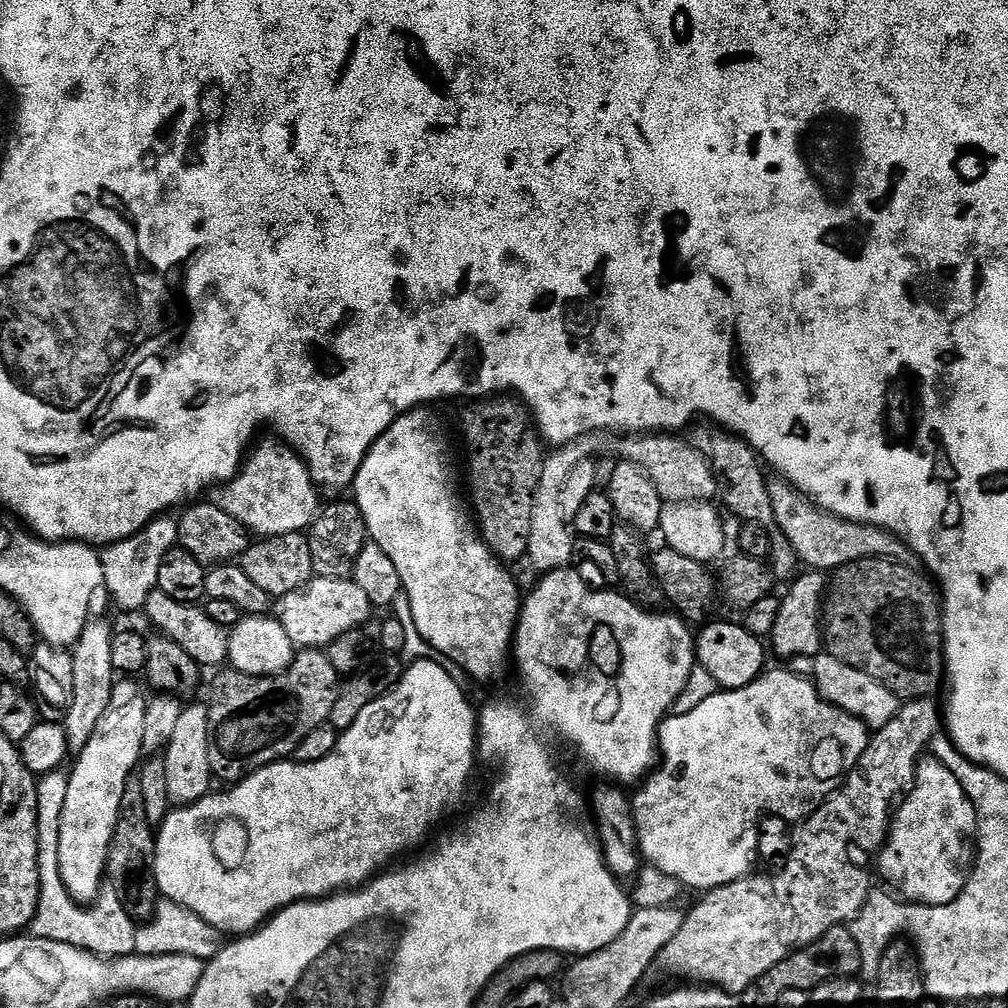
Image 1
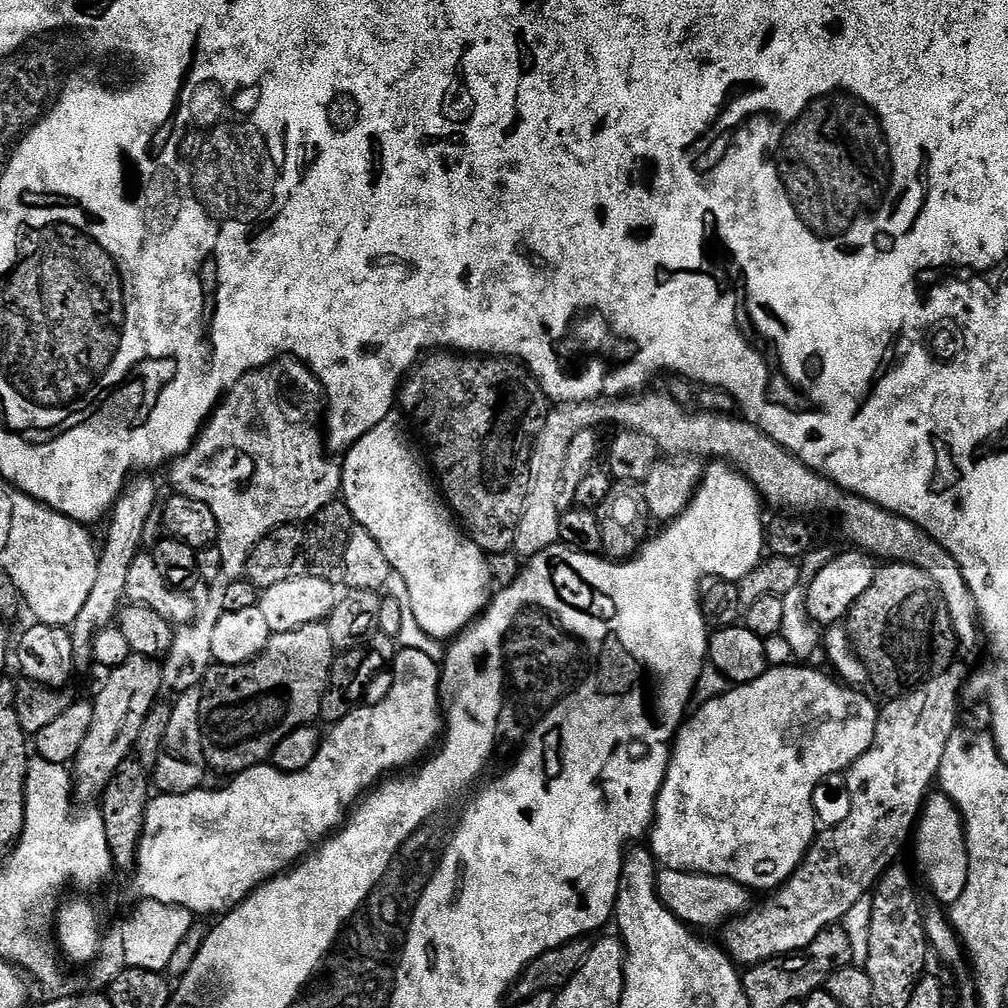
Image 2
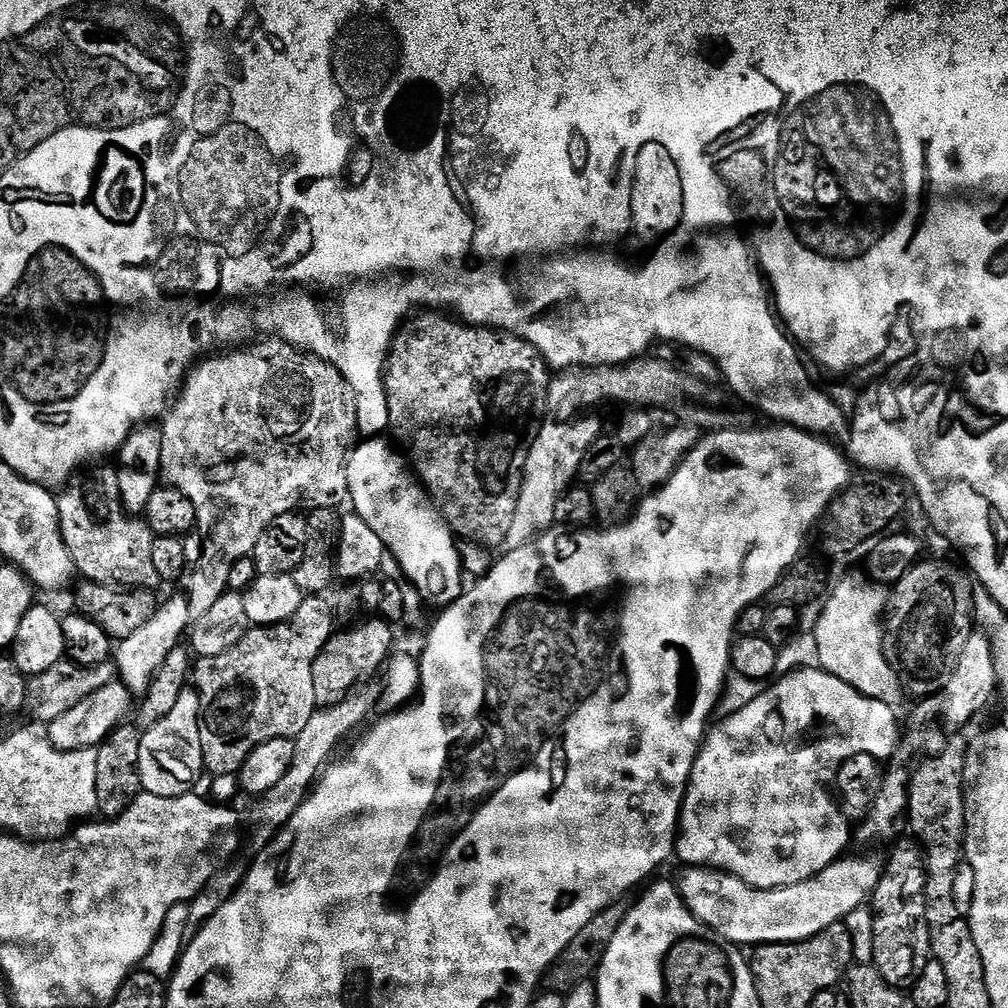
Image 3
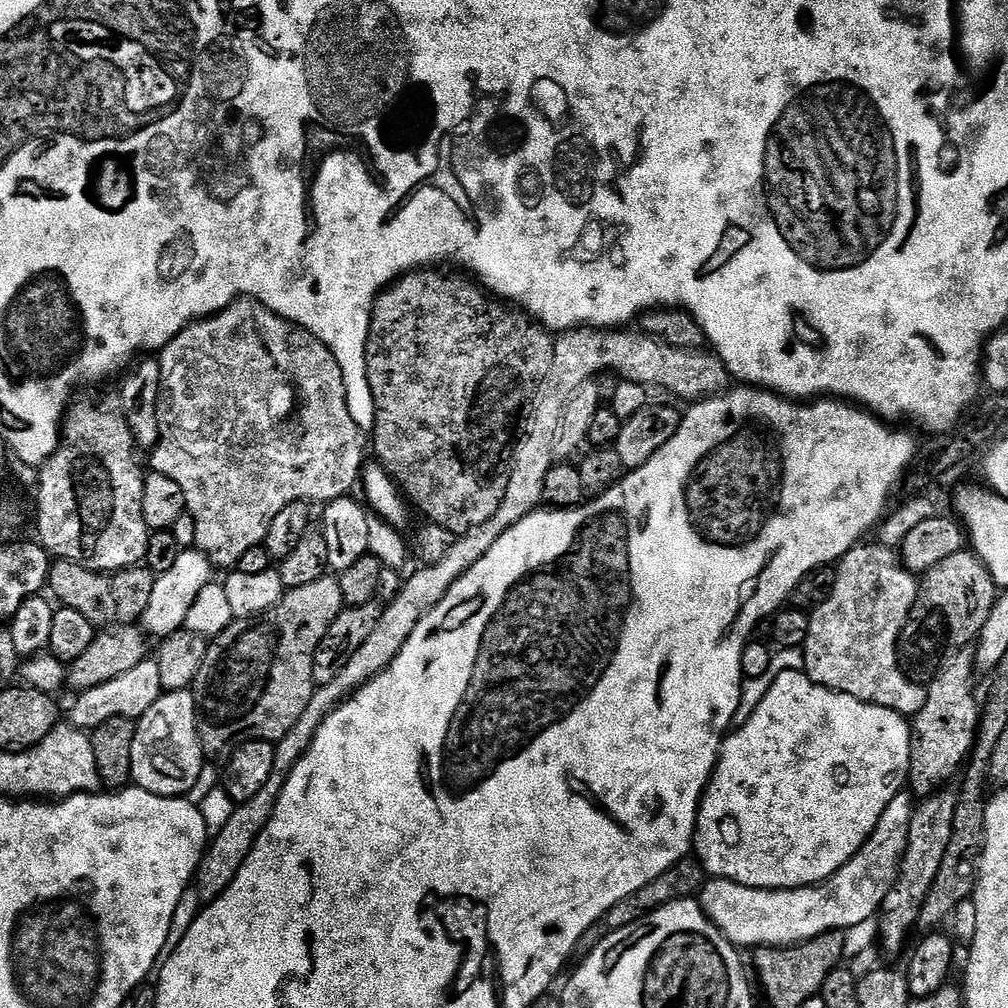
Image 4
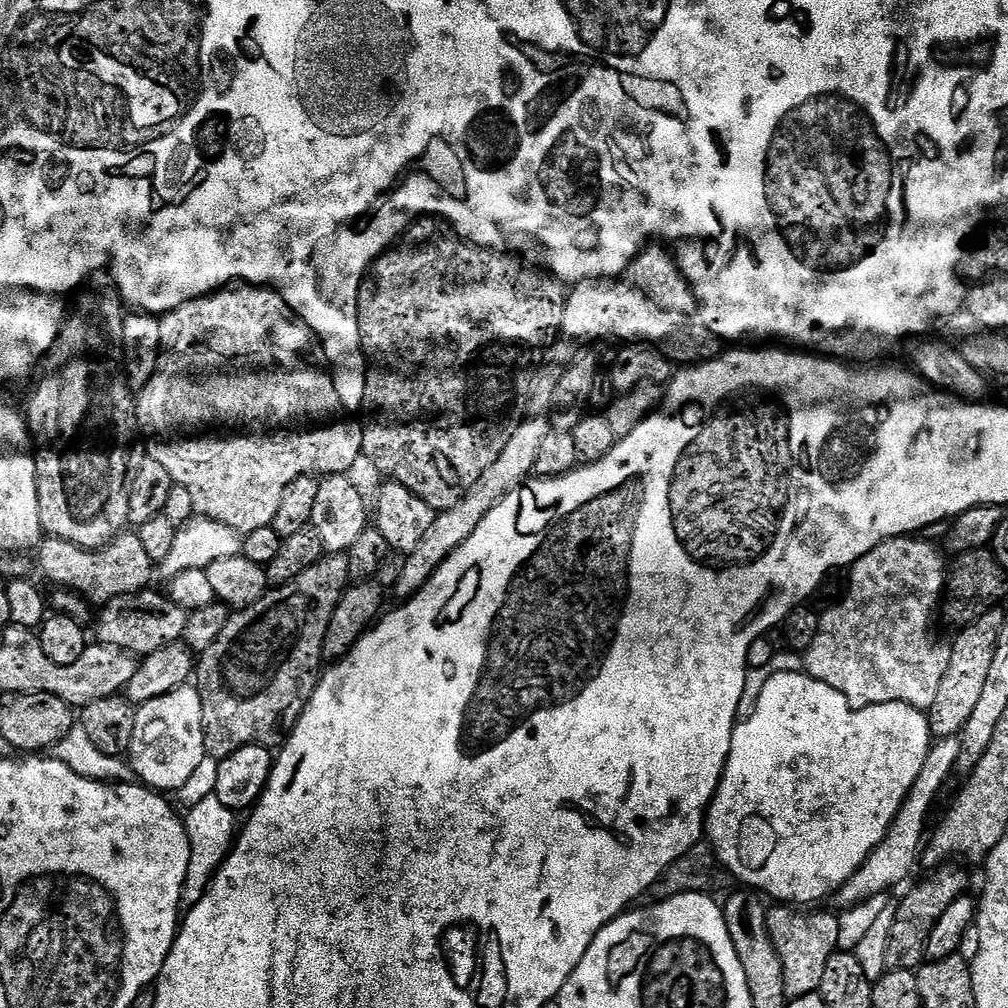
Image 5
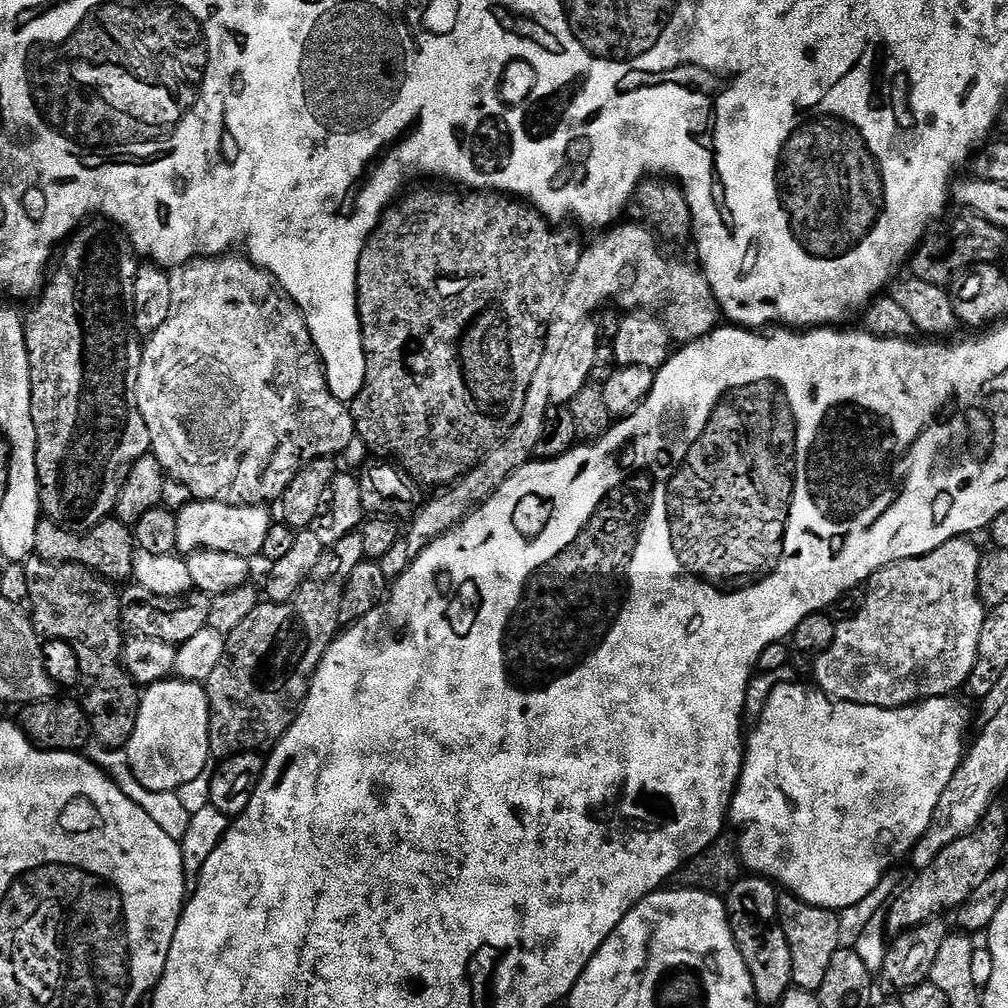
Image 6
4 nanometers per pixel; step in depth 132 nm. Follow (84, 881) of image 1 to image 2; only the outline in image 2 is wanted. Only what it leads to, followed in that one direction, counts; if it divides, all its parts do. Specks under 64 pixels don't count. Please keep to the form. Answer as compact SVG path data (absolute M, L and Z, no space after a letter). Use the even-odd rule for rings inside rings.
M136 656L134 662L111 669L107 676L108 681L101 686L100 693L92 704L92 722L86 734L86 742L82 742L74 761L74 792L79 799L81 796L84 802L99 801L110 778L114 778L118 766L122 766L122 762L133 755L138 742L138 730L142 730L142 722L146 722L150 710L158 702L159 696L156 695L161 695L162 692L161 665L151 657Z

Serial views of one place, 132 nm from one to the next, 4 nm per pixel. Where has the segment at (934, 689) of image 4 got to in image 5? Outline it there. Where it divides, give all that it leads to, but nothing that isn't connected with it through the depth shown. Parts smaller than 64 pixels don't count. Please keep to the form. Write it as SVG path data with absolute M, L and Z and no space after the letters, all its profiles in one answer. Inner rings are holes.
M1000 606L992 608L957 631L960 633L951 643L952 657L950 667L946 670L946 678L938 688L938 698L934 698L934 706L927 713L933 737L960 736L971 714L977 708L982 690L985 689L986 678L989 677L990 666L993 665L999 635L1002 634L1006 623L1002 609Z

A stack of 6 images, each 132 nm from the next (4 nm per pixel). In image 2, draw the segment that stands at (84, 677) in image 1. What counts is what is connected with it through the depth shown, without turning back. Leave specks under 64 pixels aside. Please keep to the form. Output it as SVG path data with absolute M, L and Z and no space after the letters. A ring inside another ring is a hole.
M140 474L129 480L128 485L116 500L110 515L107 517L108 537L99 549L98 578L94 578L94 586L90 589L90 598L86 598L86 606L78 618L70 626L72 641L74 642L74 658L77 665L83 666L92 660L92 640L102 628L113 627L118 613L126 600L126 578L130 574L130 566L136 556L141 555L140 548L146 541L146 522L150 520L150 514L157 511L156 484L153 477L148 474Z

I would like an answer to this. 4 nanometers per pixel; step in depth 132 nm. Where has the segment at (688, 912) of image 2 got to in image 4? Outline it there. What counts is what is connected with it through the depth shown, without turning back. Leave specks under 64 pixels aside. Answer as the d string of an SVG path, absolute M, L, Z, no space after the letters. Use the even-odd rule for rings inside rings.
M908 794L896 796L894 802L890 802L890 806L886 806L874 834L862 845L858 854L854 854L854 858L850 862L846 862L846 866L839 868L824 883L814 884L811 888L751 888L733 880L708 878L703 881L698 892L700 908L709 922L727 940L731 940L737 946L745 944L749 950L755 950L761 946L790 948L797 944L804 944L807 940L813 940L816 936L821 936L823 932L847 930L873 919L881 911L887 892L884 882L895 879L896 873L900 870L900 860L908 845L910 818L914 808L904 808L904 804L914 804L913 797Z

